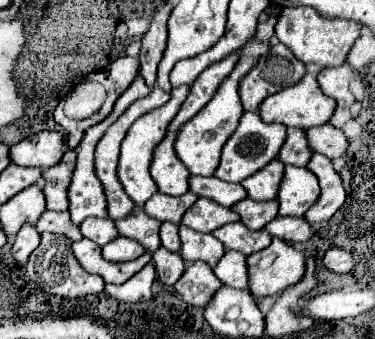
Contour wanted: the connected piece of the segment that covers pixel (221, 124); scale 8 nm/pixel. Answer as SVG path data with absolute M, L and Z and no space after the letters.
M242 56L238 60L236 68L232 70L232 74L224 80L224 84L214 94L214 98L180 130L180 136L178 136L174 148L176 148L178 158L186 164L191 175L214 176L214 172L220 164L222 146L232 136L232 132L238 128L238 122L244 112L242 104L240 104L240 94L238 94L240 80L254 68L256 62L258 62L258 58L254 58L254 56Z

